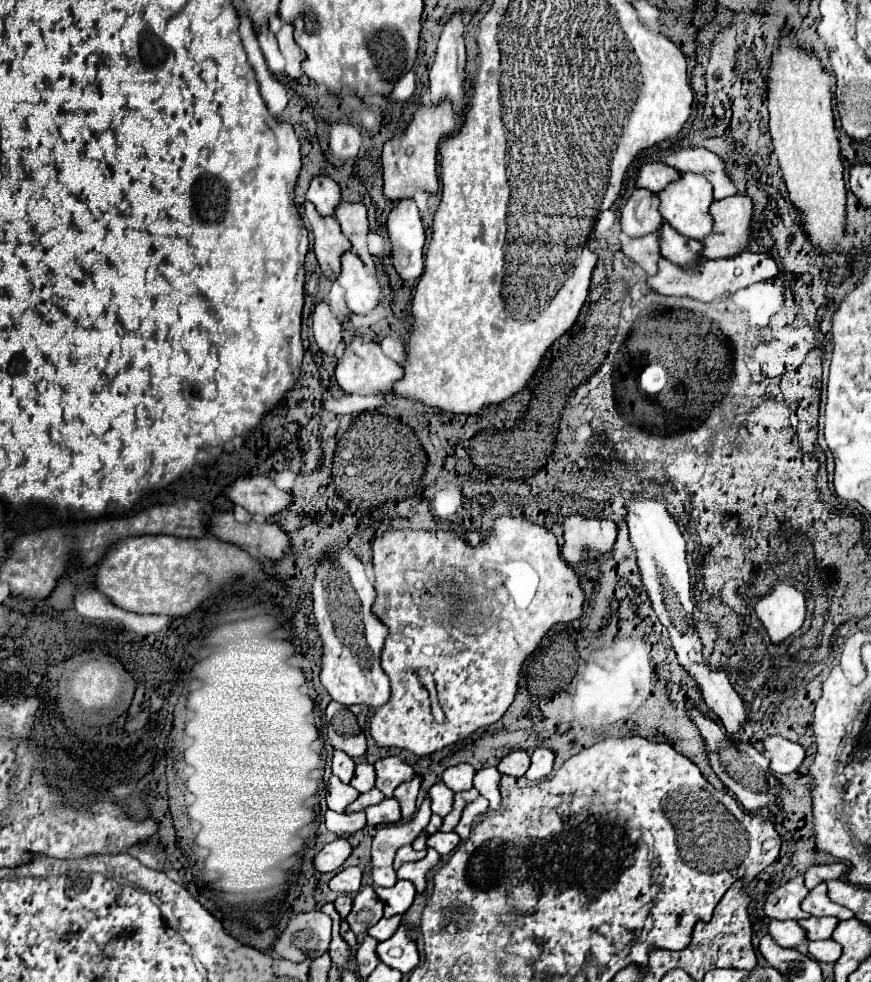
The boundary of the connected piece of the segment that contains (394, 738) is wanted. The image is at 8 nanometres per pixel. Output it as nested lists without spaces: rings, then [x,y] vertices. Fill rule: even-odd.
[[[519,517],[495,519],[493,529],[485,537],[485,545],[477,549],[467,547],[461,537],[449,531],[383,533],[373,543],[373,569],[377,591],[373,609],[389,627],[389,637],[381,653],[381,667],[391,679],[391,701],[371,715],[371,737],[379,747],[399,747],[415,755],[431,755],[499,721],[515,699],[525,657],[537,649],[549,627],[561,621],[575,621],[583,605],[579,577],[561,559],[555,535]],[[483,575],[499,577],[499,585],[503,587],[499,591],[503,591],[503,597],[487,585]],[[419,669],[433,675],[435,685],[428,685],[428,690],[419,681]],[[431,706],[443,707],[444,723],[435,721]]]

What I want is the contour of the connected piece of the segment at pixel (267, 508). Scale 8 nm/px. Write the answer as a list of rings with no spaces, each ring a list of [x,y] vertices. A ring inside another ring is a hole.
[[[241,477],[237,479],[231,489],[227,491],[227,497],[235,505],[245,507],[253,515],[275,515],[283,509],[287,509],[293,503],[293,493],[279,489],[269,477]]]

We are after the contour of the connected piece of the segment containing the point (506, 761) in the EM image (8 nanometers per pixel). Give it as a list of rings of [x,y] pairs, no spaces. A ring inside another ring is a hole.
[[[513,751],[507,757],[501,759],[501,763],[497,765],[499,773],[503,775],[511,775],[511,777],[523,777],[529,769],[531,757],[525,751]]]

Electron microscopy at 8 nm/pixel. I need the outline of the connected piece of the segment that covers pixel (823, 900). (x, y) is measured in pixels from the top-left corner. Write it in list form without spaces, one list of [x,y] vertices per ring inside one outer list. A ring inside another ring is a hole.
[[[821,883],[817,885],[805,899],[805,903],[801,903],[803,911],[807,911],[809,915],[815,917],[837,917],[837,919],[851,919],[853,911],[849,911],[847,907],[841,907],[837,903],[833,903],[827,895],[827,885]]]

